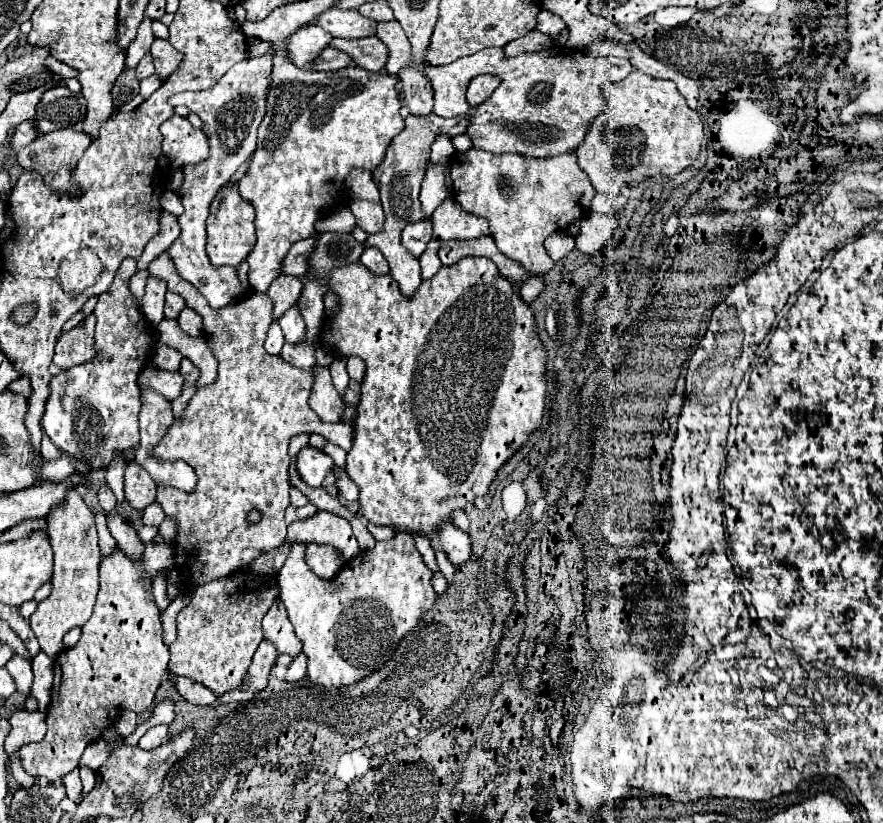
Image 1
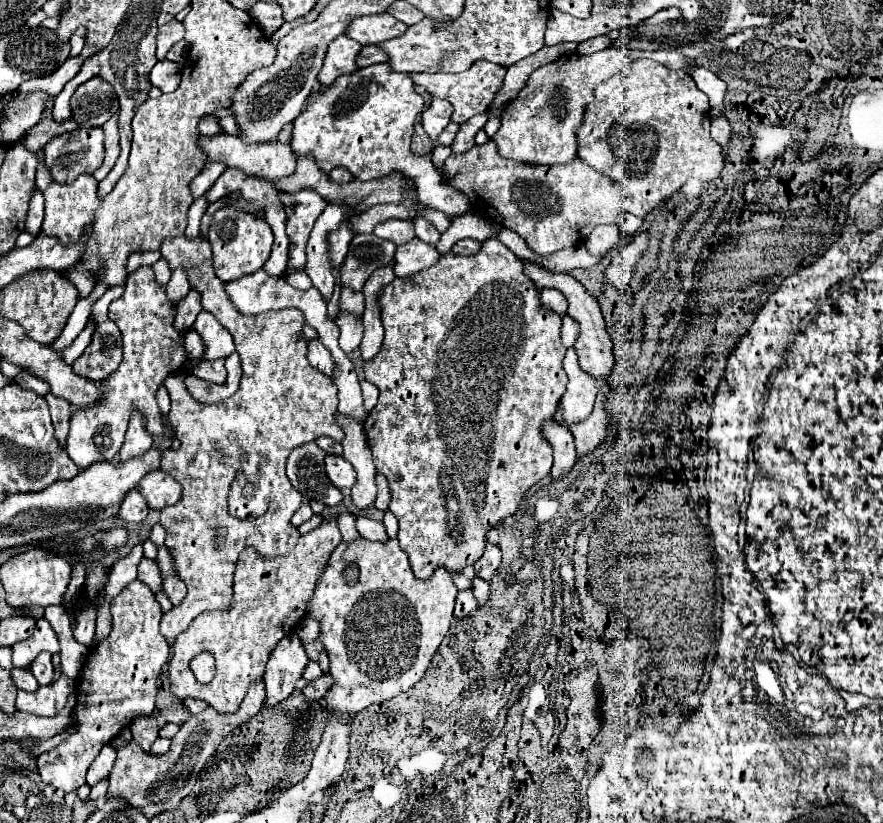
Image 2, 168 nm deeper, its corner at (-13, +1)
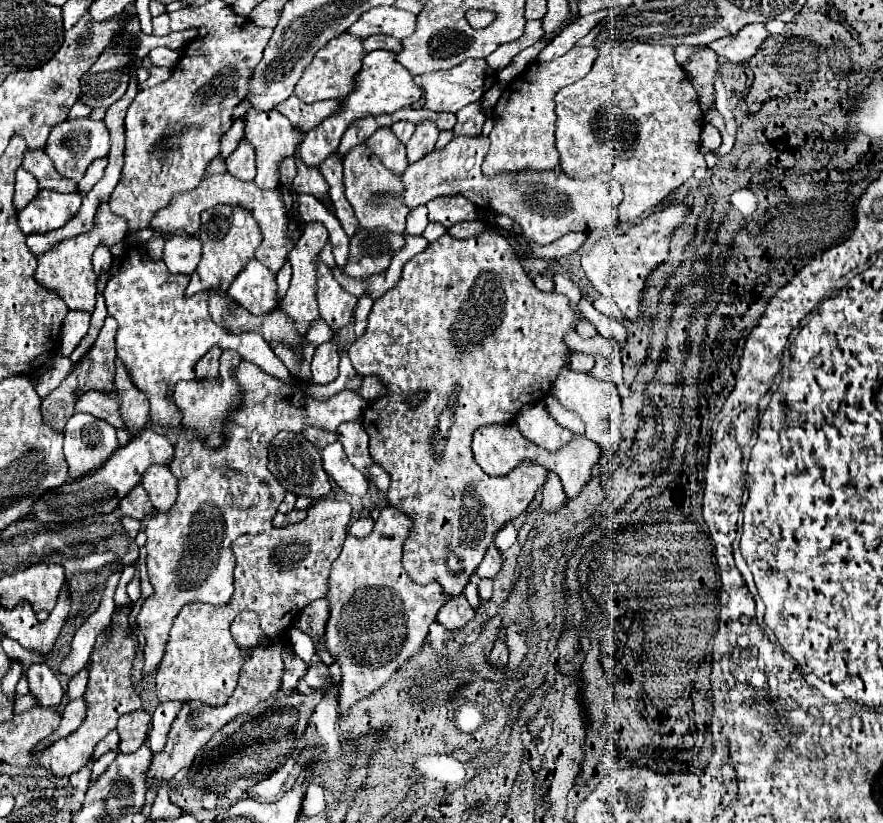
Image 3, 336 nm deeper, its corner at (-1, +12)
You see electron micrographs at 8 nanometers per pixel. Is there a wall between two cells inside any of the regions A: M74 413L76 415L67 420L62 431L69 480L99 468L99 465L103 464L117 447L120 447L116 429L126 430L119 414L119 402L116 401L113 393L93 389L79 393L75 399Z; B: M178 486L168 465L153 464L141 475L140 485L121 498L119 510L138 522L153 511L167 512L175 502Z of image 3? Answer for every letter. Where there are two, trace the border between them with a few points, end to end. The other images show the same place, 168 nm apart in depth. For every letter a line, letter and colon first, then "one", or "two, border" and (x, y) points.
A: two, border (76, 415), (86, 412), (104, 419), (116, 428)
B: two, border (139, 485), (148, 497), (155, 509)

